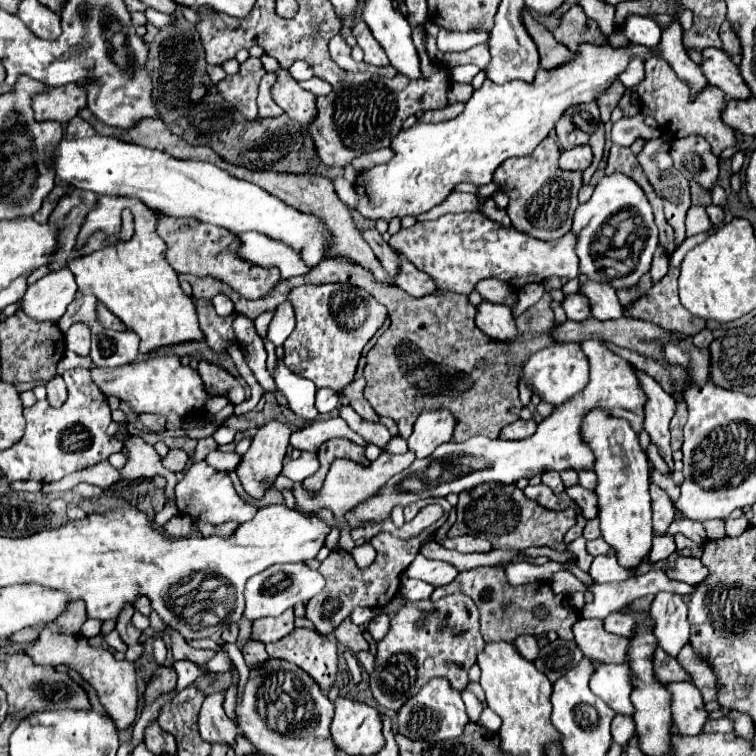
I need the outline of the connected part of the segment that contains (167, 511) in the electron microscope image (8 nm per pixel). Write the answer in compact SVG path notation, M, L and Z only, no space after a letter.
M175 500L167 501L164 505L164 508L161 512L157 513L153 523L157 527L161 527L173 516L176 516L179 513L178 507L176 506Z

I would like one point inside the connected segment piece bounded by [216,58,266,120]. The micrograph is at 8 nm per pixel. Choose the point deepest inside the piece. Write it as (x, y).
(240, 90)

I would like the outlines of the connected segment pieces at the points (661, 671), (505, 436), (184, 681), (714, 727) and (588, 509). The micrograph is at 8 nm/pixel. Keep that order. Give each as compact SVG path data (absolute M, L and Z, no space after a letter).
M656 648L656 654L652 656L654 664L654 674L656 680L664 682L680 682L680 680L690 680L688 674L682 670L682 666L676 662L676 658L670 658L662 648Z
M516 420L516 422L502 428L500 438L502 440L522 440L522 438L532 436L534 432L536 432L536 422L534 420Z
M174 660L174 666L172 666L178 674L178 688L186 688L188 684L192 684L200 674L200 666L196 666L196 662L188 662L188 660Z
M728 718L708 720L708 722L704 724L704 732L722 732L722 734L732 732L732 720L728 720Z
M578 484L568 486L564 492L576 502L576 506L582 510L582 516L584 516L586 520L596 518L598 506L596 506L596 494L594 494L594 492L590 492L590 490L586 490L586 488L578 486Z

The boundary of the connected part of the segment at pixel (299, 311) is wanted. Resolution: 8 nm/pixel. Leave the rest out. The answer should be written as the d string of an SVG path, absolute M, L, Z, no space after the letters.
M320 284L320 286L298 286L288 294L288 300L292 302L294 314L296 314L296 328L284 342L284 364L298 376L304 376L312 380L318 388L332 388L342 390L346 384L352 382L360 352L366 346L366 342L374 336L374 332L384 324L386 320L386 308L378 304L366 290L354 288L348 284Z

